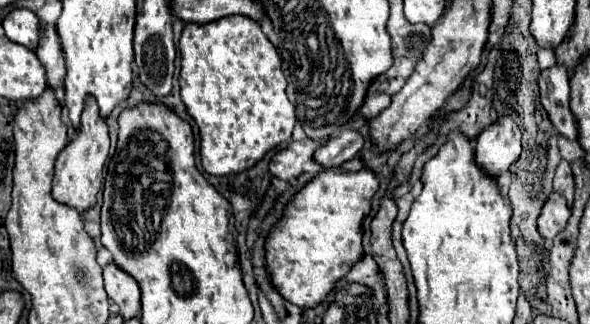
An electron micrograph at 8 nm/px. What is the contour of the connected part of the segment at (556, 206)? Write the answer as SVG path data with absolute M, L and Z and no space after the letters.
M552 192L548 196L548 202L544 204L540 216L538 216L538 232L542 238L552 240L558 232L564 230L566 222L570 218L570 208L566 206L564 196Z

